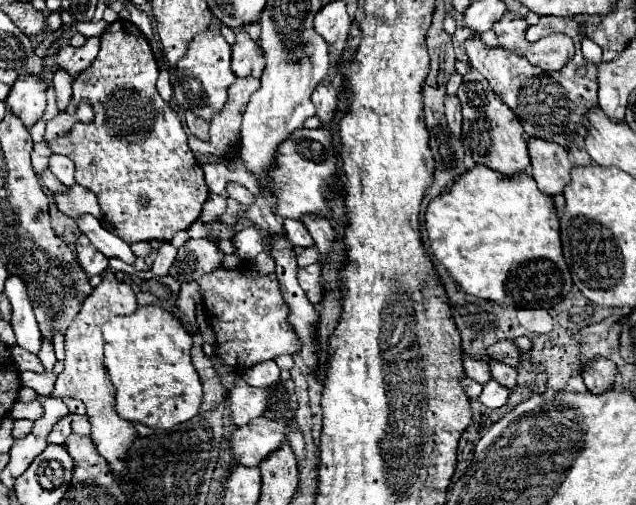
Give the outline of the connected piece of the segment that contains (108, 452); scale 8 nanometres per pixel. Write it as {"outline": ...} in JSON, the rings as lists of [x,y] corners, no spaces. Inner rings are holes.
{"outline":[[[112,272],[104,274],[104,280],[100,286],[94,288],[94,292],[84,300],[78,316],[72,320],[72,324],[66,330],[66,360],[64,360],[64,372],[56,380],[56,388],[52,392],[54,398],[78,398],[84,402],[88,412],[88,422],[92,424],[92,440],[96,444],[98,454],[108,460],[114,472],[124,482],[130,482],[130,474],[126,474],[126,450],[130,450],[130,442],[138,438],[134,424],[122,420],[114,410],[114,386],[110,382],[110,376],[104,368],[104,338],[102,338],[102,324],[108,322],[114,316],[126,316],[132,314],[138,308],[136,296],[128,284],[122,284],[114,278]]]}

